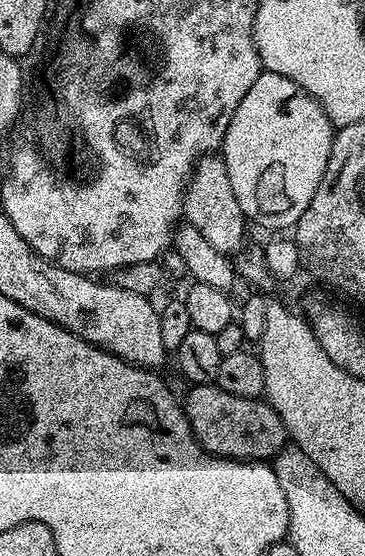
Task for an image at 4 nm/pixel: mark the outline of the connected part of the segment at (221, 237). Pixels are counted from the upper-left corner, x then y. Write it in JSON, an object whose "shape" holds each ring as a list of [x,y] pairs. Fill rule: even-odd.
{"shape":[[[210,154],[196,165],[195,171],[185,185],[183,193],[184,219],[199,230],[215,249],[226,254],[237,254],[246,247],[245,227],[247,221],[239,202],[235,198],[235,190],[231,190],[231,178],[227,178],[227,166],[220,155]],[[225,220],[233,224],[225,228]]]}

